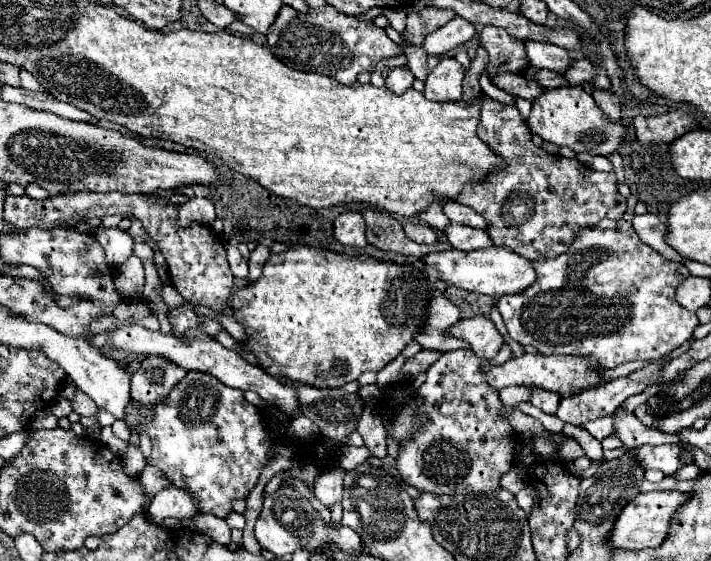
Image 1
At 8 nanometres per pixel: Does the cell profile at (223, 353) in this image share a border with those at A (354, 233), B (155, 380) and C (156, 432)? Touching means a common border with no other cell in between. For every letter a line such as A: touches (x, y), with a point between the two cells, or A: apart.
A: apart
B: touches (166, 359)
C: touches (216, 378)

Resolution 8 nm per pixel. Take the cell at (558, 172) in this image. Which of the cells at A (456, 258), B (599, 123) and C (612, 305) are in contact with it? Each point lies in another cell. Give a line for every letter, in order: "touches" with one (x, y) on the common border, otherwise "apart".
A: touches (513, 251)
B: touches (527, 127)
C: touches (576, 235)

